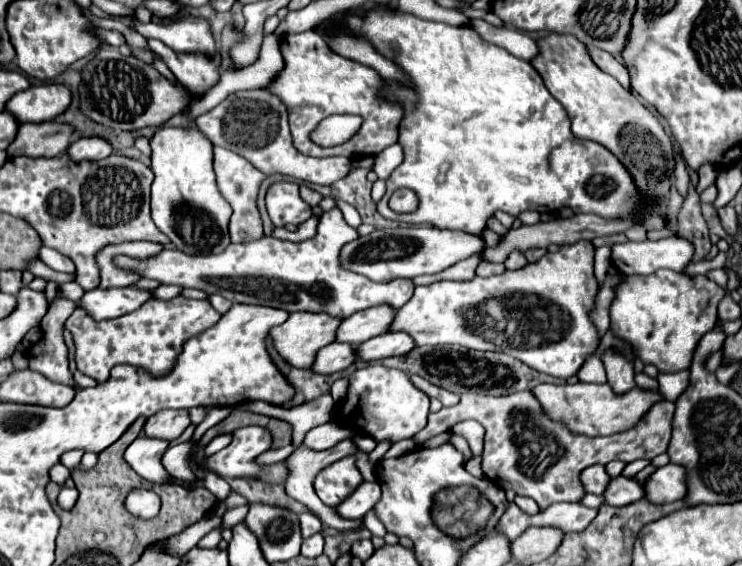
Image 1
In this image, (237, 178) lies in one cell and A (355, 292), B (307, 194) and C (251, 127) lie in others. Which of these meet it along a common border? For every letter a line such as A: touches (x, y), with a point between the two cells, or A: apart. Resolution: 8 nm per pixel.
A: touches (246, 240)
B: apart
C: touches (243, 158)

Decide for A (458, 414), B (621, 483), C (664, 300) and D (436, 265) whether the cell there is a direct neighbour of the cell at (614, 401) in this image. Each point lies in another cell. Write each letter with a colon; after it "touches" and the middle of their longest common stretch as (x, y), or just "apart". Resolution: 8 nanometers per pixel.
A: touches (586, 434)
B: apart
C: apart
D: apart

